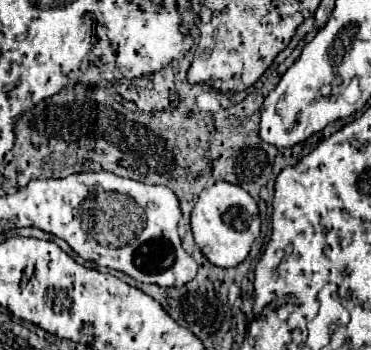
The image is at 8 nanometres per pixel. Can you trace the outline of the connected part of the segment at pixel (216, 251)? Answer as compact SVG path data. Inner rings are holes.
M217 182L211 188L203 190L191 212L191 230L195 242L201 248L203 256L219 268L233 268L241 264L247 258L255 238L259 236L259 228L261 220L257 202L243 188L237 188L229 182Z

